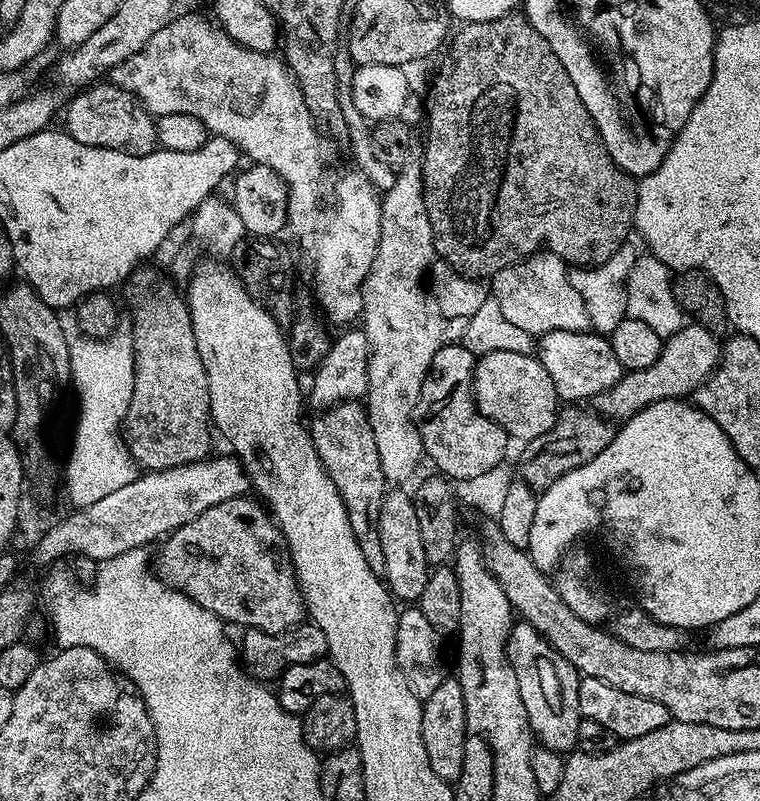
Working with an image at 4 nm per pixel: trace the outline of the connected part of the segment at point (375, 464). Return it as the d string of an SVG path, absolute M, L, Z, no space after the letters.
M346 400L333 408L323 409L317 416L320 417L310 424L314 450L318 450L318 458L326 474L334 482L338 494L342 494L354 538L358 538L358 546L362 546L366 562L374 569L383 569L382 542L378 538L374 513L382 506L386 481L378 458L378 446L374 446L374 430L368 421L367 407L363 403Z

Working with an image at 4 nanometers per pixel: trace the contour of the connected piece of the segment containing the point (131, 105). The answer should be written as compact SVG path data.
M97 82L77 91L73 96L76 97L69 104L67 101L63 109L62 128L78 138L78 142L86 142L86 146L99 148L119 148L131 156L144 156L148 152L157 151L156 121L152 113L144 111L140 101L126 90L117 88L111 82Z

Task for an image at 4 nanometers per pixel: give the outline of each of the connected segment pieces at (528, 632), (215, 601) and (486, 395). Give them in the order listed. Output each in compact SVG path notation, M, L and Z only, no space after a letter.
M527 622L513 623L508 636L508 657L514 678L518 678L518 694L522 694L522 706L526 706L533 737L545 748L561 754L571 753L578 744L578 726L582 719L578 710L580 673L533 624Z
M241 494L226 502L218 502L210 506L206 514L198 514L194 522L186 522L186 526L168 533L159 545L160 553L157 556L155 553L154 572L164 583L186 594L198 602L198 606L210 610L229 625L244 624L245 629L257 628L269 634L284 634L287 628L294 627L306 616L300 581L296 578L296 569L292 567L288 542L270 519L267 507L248 498Z
M494 350L481 355L472 371L472 395L483 416L489 416L513 441L527 442L546 434L556 427L554 378L546 374L546 366L535 355L512 353L510 350Z

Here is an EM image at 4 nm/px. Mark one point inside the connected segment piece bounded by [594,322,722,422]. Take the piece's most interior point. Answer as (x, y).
(690, 356)

